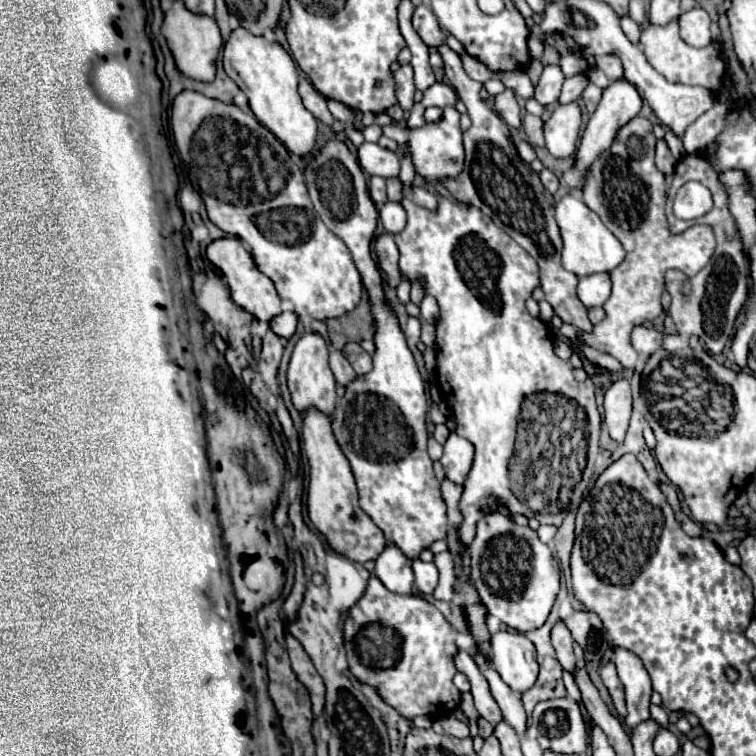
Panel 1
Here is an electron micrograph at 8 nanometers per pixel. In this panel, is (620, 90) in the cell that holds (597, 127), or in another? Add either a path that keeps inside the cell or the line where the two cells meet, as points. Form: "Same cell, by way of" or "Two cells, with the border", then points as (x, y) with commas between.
Same cell, by way of (609, 108)

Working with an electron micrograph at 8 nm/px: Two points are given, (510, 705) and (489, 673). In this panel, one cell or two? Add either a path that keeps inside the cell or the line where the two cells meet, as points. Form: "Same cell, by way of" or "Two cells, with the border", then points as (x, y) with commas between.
Same cell, by way of (500, 690)

